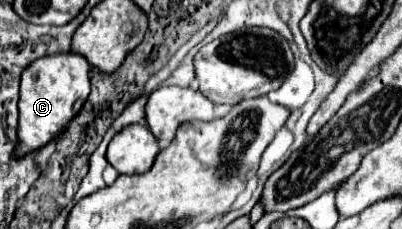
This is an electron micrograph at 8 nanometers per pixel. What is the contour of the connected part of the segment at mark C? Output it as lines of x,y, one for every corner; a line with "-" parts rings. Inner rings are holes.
59,52
37,58
23,70
19,98
19,156
45,146
59,130
65,130
67,122
81,110
91,92
89,80
91,64
77,52

